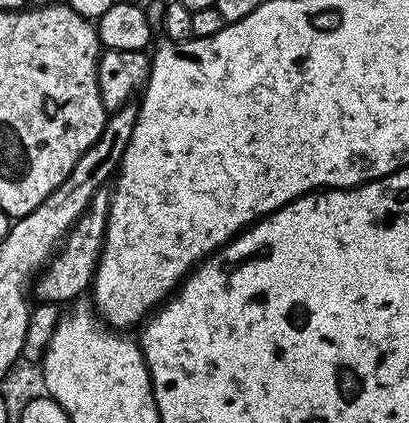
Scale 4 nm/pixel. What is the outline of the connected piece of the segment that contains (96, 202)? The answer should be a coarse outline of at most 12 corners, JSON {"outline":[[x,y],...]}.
{"outline":[[93,195],[33,293],[70,303],[92,288],[111,219]]}

